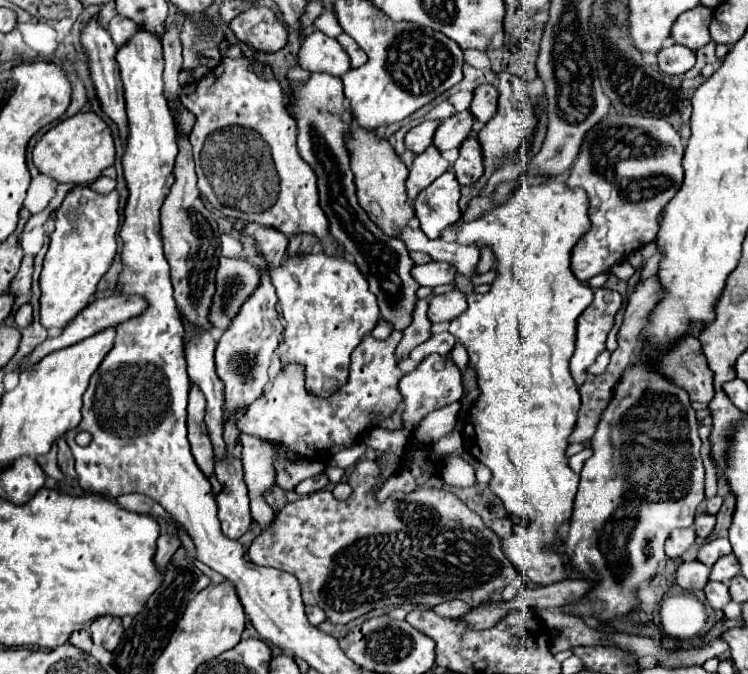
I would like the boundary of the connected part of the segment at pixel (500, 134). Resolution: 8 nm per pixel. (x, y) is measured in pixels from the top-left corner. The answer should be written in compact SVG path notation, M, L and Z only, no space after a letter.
M496 72L496 90L498 90L498 112L494 114L494 118L480 130L478 140L482 142L482 150L484 156L500 162L500 158L504 158L506 154L510 154L512 150L516 150L522 144L522 138L530 138L536 130L536 116L534 116L534 106L532 100L526 94L524 82L522 78L518 78L516 74L508 74L508 72Z

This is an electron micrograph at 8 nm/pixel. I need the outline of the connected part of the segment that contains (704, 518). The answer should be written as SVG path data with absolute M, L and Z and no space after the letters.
M698 514L694 520L694 532L698 538L706 538L714 530L716 518L712 514Z

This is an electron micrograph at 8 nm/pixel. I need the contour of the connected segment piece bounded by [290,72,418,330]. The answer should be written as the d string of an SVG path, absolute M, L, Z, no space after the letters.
M314 72L306 86L296 88L290 102L290 112L298 122L298 152L312 166L318 178L320 208L330 222L330 234L338 246L342 246L340 250L354 258L356 266L366 276L370 292L378 298L380 316L396 330L404 330L412 322L412 312L416 306L418 284L410 276L414 262L410 262L404 242L384 234L358 204L354 176L350 170L350 154L344 146L346 132L352 128L352 118L350 106L342 92L342 80L330 74Z

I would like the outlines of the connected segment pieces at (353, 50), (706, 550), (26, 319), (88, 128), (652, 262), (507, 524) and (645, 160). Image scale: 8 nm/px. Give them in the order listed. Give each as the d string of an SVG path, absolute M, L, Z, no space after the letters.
M340 34L336 40L342 44L342 48L346 50L346 54L350 56L350 60L352 60L352 68L358 68L358 66L362 66L362 64L368 60L368 56L364 54L364 50L362 50L362 48L360 48L348 34Z
M716 538L716 540L710 540L706 544L700 546L698 550L698 560L702 564L708 564L708 566L714 566L716 560L724 554L730 554L732 552L732 546L728 542L728 538Z
M24 304L16 310L14 314L14 322L18 328L26 328L30 322L32 322L32 306L30 304Z
M94 112L76 114L50 128L34 146L34 166L58 182L94 182L100 172L114 164L114 140L108 124Z
M656 252L651 258L648 259L645 268L641 272L641 277L640 277L641 280L656 274L658 270L657 267L661 258L662 258L662 254L660 252Z
M496 518L490 522L490 528L500 536L500 538L510 538L512 536L512 522L508 518Z
M614 114L586 134L580 158L568 178L570 186L582 186L590 198L592 228L572 252L572 272L580 282L610 270L622 256L656 238L658 218L682 186L682 156L680 134L662 118Z

